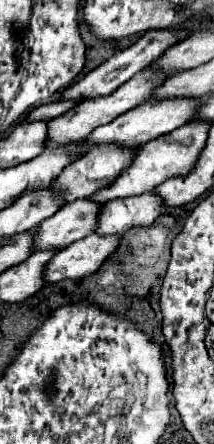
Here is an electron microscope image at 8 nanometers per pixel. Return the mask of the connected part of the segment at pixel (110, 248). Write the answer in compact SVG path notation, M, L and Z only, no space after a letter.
M94 232L92 236L86 236L84 240L72 242L64 252L58 252L48 262L46 268L46 282L60 282L64 278L80 280L88 274L94 274L102 262L118 250L122 240L122 234L116 236L100 236Z

